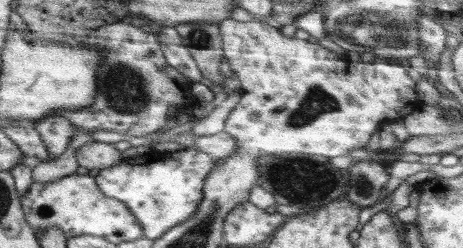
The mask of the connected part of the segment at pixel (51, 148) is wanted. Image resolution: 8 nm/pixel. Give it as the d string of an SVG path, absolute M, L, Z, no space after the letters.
M51 115L51 117L45 117L45 119L35 122L31 126L37 130L47 147L48 160L57 159L69 147L73 129L77 129L77 127L70 123L71 121L66 115Z

